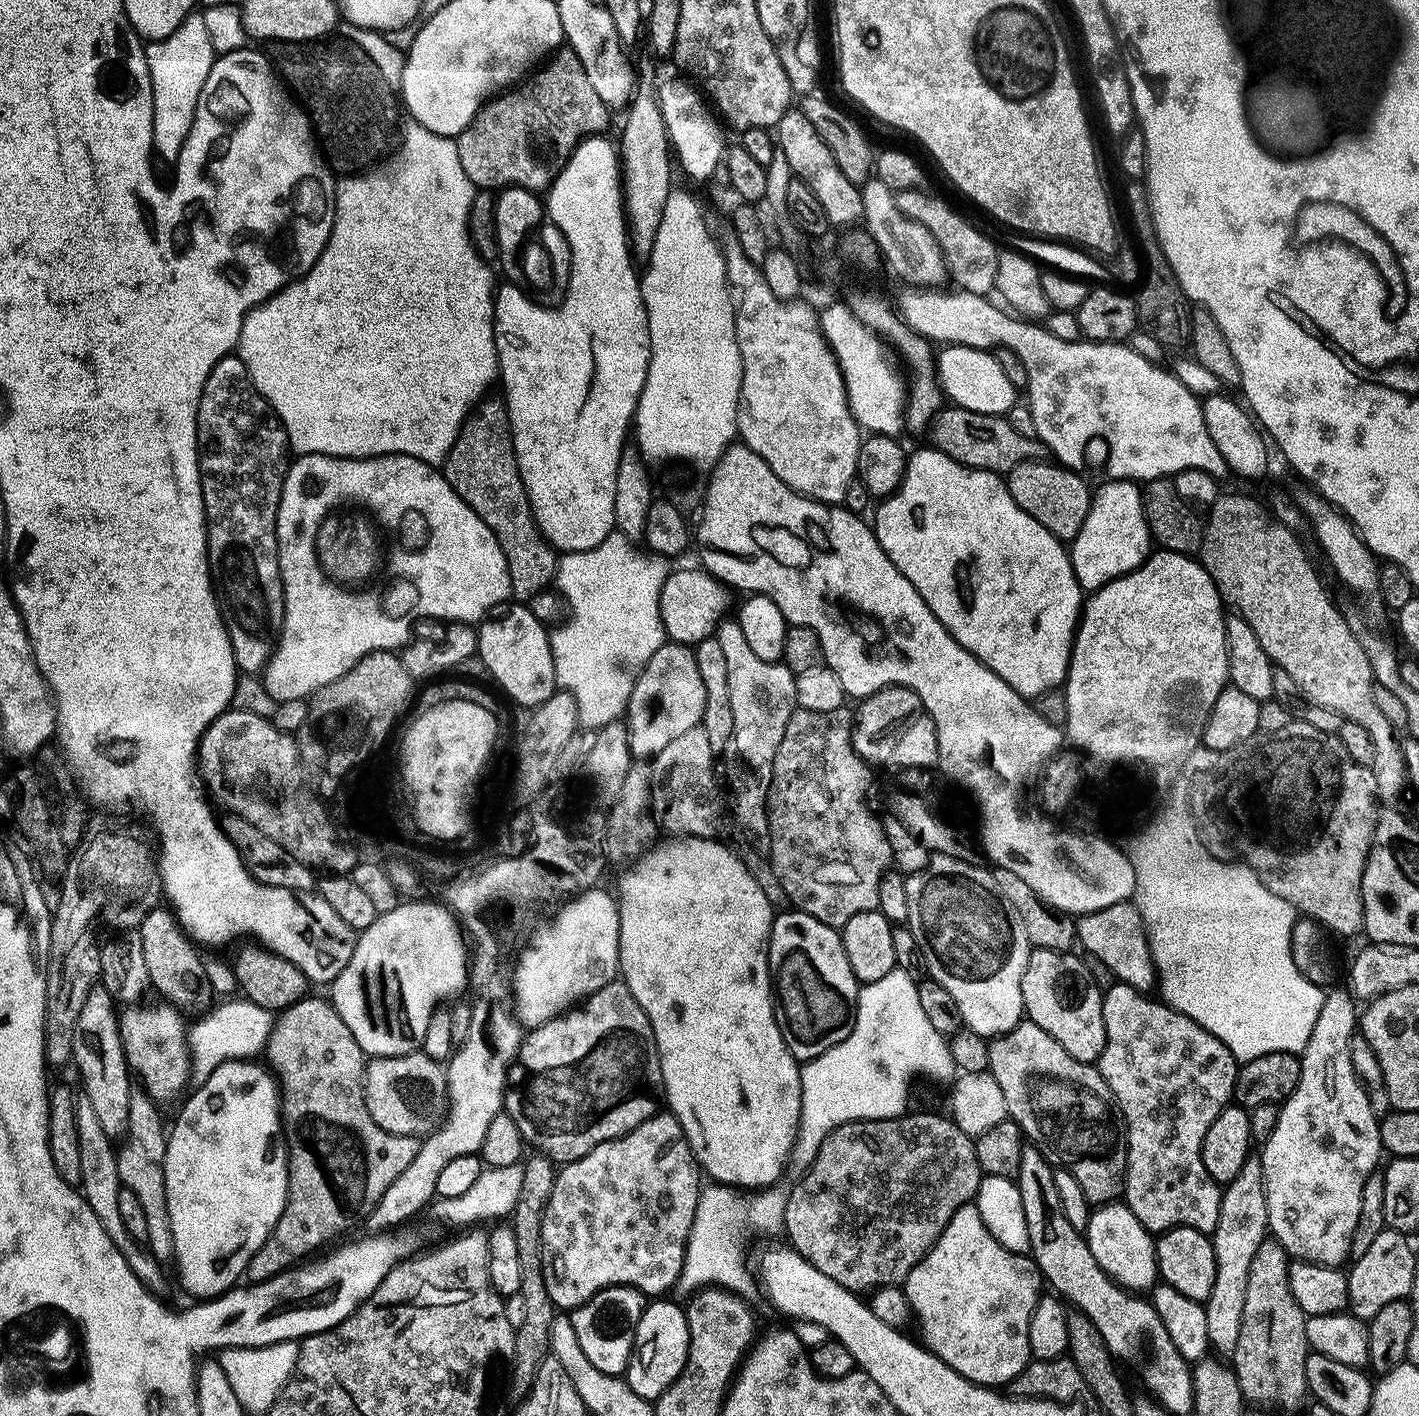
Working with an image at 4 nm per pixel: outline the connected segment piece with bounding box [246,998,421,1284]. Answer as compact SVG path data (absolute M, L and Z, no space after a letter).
M312 999L299 1000L293 1008L288 1008L284 1013L281 1013L272 1025L272 1032L268 1035L266 1064L274 1073L282 1093L280 1118L284 1125L284 1141L288 1144L288 1205L278 1226L272 1231L270 1238L262 1246L262 1250L258 1250L258 1254L254 1254L254 1258L250 1262L246 1276L252 1284L265 1284L267 1280L273 1280L275 1276L283 1276L285 1272L295 1269L301 1262L307 1261L309 1259L307 1256L311 1252L318 1251L323 1244L338 1239L343 1232L350 1231L355 1224L363 1225L382 1202L383 1195L390 1190L390 1186L393 1186L398 1178L401 1178L402 1174L410 1168L414 1158L417 1158L420 1152L421 1141L417 1137L390 1134L386 1130L382 1130L382 1126L378 1126L378 1122L374 1122L374 1118L370 1118L370 1110L364 1101L364 1070L366 1067L364 1051L358 1046L350 1026L346 1026L346 1022L342 1022L342 1018L336 1013L336 1009L332 1007L331 1003L327 999Z

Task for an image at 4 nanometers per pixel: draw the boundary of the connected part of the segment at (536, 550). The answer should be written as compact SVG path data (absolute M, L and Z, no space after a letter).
M485 399L469 416L450 450L448 461L442 466L442 475L458 498L462 498L462 502L486 522L494 538L498 538L498 546L502 546L502 554L506 554L513 597L520 602L531 602L536 595L553 587L558 553L540 533L532 513L514 450L507 407L492 399Z

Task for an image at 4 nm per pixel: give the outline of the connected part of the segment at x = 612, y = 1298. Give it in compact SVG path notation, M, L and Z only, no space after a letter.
M607 1288L571 1313L574 1334L578 1334L582 1354L586 1354L586 1358L590 1358L590 1362L594 1362L602 1374L623 1377L627 1373L636 1349L638 1322L642 1322L642 1314L649 1303L649 1297L637 1288Z

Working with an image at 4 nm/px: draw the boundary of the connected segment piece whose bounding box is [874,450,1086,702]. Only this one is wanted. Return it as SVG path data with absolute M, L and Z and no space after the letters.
M937 450L929 451L916 452L913 456L911 453L907 457L904 481L900 484L899 490L887 497L881 503L884 505L876 512L874 531L882 550L886 550L890 562L894 562L894 566L898 566L898 570L912 583L914 590L918 590L918 594L922 594L926 606L930 606L930 610L934 610L934 618L938 618L938 622L942 622L942 626L946 626L946 630L958 642L958 646L962 646L970 654L974 654L974 658L978 658L978 662L982 662L987 668L994 670L994 674L998 674L998 678L1002 678L1002 682L1009 684L1019 696L1029 702L1035 702L1048 692L1063 689L1072 661L1072 648L1076 644L1076 629L1080 626L1080 617L1086 603L1086 593L1081 588L1078 578L1075 577L1069 549L1057 536L1050 534L1050 530L1046 530L1046 526L1042 526L1034 518L1030 518L1030 514L1026 514L1026 510L1022 510L1018 506L1018 502L1014 502L1003 475L964 468L945 453Z

